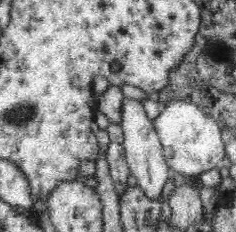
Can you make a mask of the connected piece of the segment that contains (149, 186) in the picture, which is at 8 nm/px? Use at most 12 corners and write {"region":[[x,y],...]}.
{"region":[[123,97],[123,154],[159,201],[173,174],[142,103]]}

